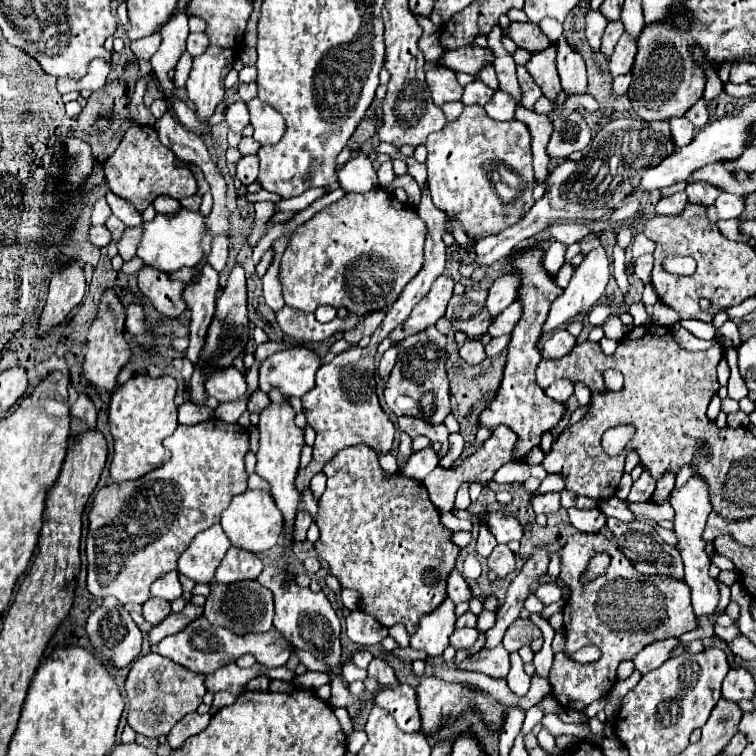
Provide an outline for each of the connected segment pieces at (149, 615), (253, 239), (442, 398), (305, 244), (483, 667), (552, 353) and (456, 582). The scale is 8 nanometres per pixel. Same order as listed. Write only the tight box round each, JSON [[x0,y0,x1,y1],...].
[[143,597,171,625],[248,202,276,247],[385,327,451,423],[279,187,425,315],[455,643,509,679],[541,329,575,359],[447,569,471,603]]

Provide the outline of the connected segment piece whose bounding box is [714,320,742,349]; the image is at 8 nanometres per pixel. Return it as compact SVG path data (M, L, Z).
M726 321L720 328L717 329L715 339L718 337L718 332L722 332L721 335L732 340L732 345L735 349L741 345L742 341L740 339L739 331L737 325L732 321Z

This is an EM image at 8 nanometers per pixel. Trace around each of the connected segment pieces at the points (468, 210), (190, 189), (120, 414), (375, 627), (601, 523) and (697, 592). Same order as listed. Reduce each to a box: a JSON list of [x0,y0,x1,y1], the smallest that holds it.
[[427,107,535,239],[105,125,197,213],[109,375,177,481],[347,609,389,647],[569,507,607,533],[669,475,719,617]]

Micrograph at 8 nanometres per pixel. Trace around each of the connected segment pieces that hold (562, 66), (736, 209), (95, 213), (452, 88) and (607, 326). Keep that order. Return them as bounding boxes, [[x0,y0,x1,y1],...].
[[557,37,587,93],[715,193,745,219],[91,197,111,225],[425,65,463,105],[603,315,625,341]]

